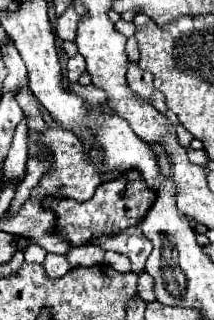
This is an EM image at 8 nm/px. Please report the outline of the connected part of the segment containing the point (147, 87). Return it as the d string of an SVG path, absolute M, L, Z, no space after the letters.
M128 63L126 79L128 79L128 85L132 87L132 91L134 91L136 95L140 95L146 103L150 103L156 111L160 111L160 113L166 113L166 111L168 111L166 99L164 99L164 95L154 87L154 83L152 83L154 77L152 77L148 71L140 71L138 65Z

